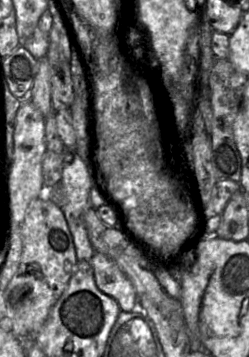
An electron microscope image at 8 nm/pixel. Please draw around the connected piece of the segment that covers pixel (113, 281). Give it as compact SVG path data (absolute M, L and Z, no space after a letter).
M96 252L89 261L98 289L115 299L123 312L144 312L138 307L136 291L119 266L106 255Z

